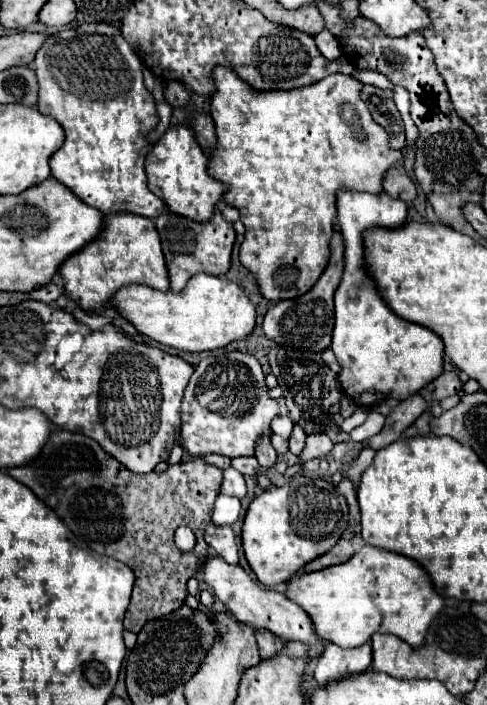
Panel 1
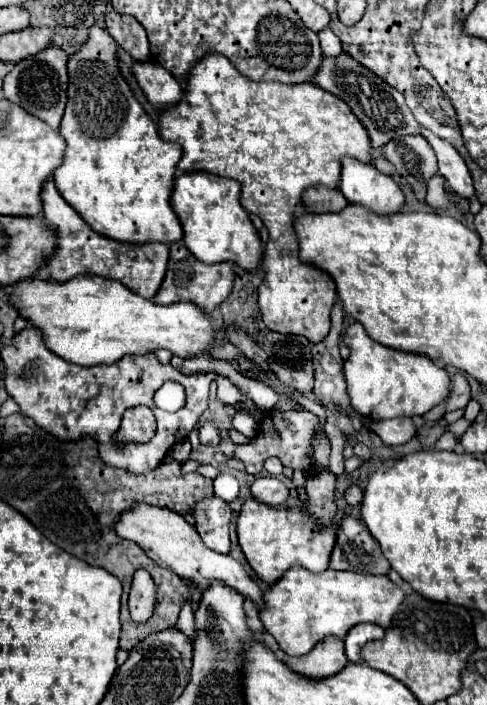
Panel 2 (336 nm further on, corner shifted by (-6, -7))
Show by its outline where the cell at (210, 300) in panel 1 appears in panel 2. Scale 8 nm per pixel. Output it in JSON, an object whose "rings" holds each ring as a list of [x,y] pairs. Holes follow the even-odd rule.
{"rings":[[[79,274],[69,282],[55,282],[55,280],[23,280],[19,284],[1,286],[1,290],[7,294],[9,302],[17,312],[29,320],[37,330],[41,330],[43,342],[47,348],[57,354],[59,358],[79,364],[79,366],[95,366],[95,364],[111,364],[123,358],[125,354],[145,354],[155,352],[159,348],[167,348],[177,356],[191,356],[205,350],[211,350],[215,346],[215,340],[211,338],[211,322],[209,316],[201,312],[199,306],[193,302],[177,302],[171,306],[159,306],[151,300],[141,298],[139,294],[125,288],[121,282],[99,278],[95,274]]]}

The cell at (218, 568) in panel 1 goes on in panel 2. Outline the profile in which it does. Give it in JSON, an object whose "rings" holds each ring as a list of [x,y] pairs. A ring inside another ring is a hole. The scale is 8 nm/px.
{"rings":[[[135,504],[135,508],[129,508],[119,518],[119,522],[115,524],[115,534],[139,544],[139,548],[161,568],[167,568],[181,578],[191,578],[201,590],[205,590],[205,586],[213,580],[221,580],[227,586],[235,588],[239,594],[251,598],[257,608],[263,608],[263,594],[259,586],[251,580],[251,576],[243,570],[243,566],[235,558],[217,554],[215,550],[207,548],[197,530],[177,512],[151,504]]]}

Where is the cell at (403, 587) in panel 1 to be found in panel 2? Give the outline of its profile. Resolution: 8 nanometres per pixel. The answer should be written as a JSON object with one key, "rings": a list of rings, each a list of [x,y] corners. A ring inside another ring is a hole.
{"rings":[[[295,566],[263,592],[263,600],[265,606],[261,608],[259,618],[267,632],[277,640],[279,648],[287,656],[303,656],[329,634],[345,638],[355,624],[373,622],[381,628],[389,628],[395,612],[399,612],[399,606],[405,600],[405,594],[387,576],[337,572],[331,568],[313,574]]]}

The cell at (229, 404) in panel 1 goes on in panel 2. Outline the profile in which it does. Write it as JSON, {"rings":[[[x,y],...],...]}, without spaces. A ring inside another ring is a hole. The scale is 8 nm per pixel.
{"rings":[[[207,422],[207,424],[199,430],[199,438],[201,438],[201,444],[217,446],[217,444],[219,444],[219,430],[215,428],[213,422]]]}

